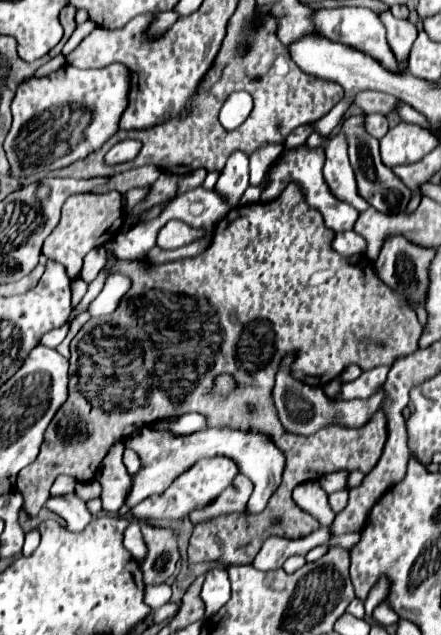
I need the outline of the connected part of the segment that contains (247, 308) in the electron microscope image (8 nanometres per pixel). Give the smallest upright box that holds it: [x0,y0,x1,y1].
[16,186,422,566]

